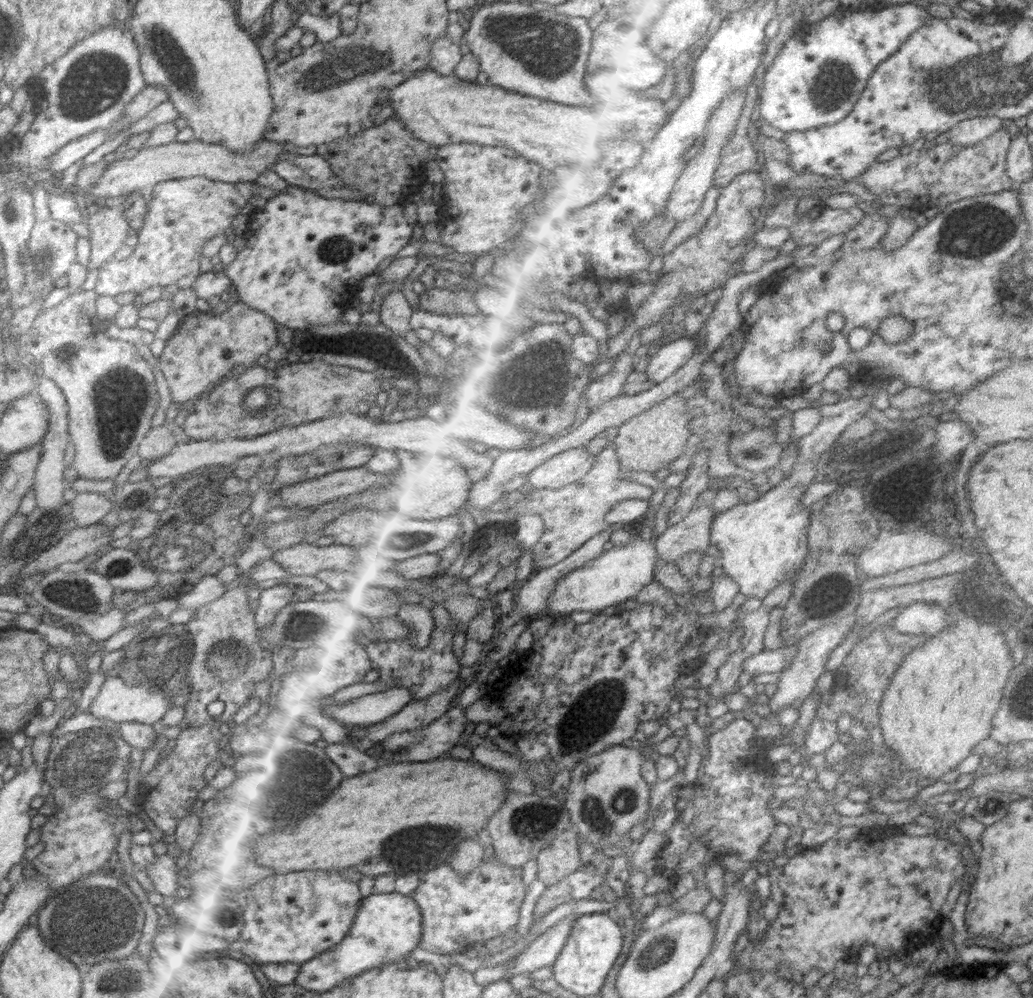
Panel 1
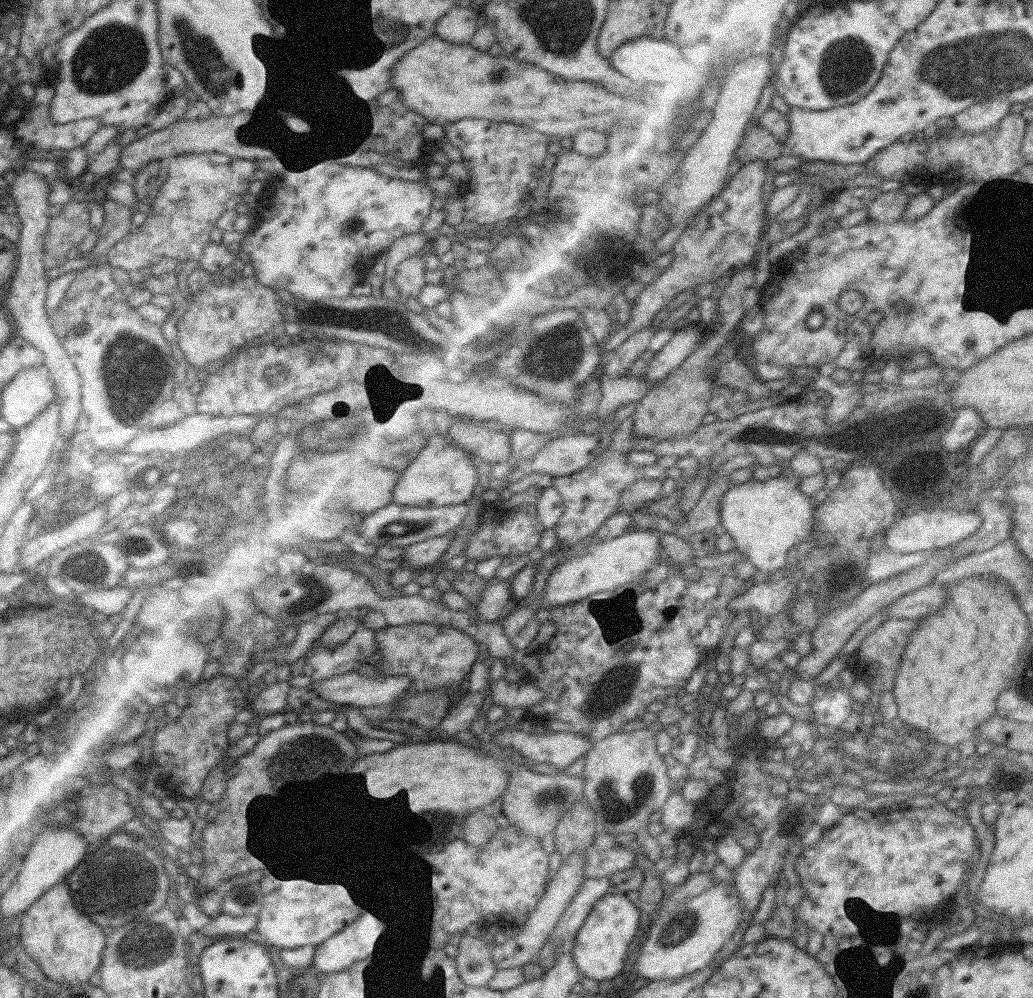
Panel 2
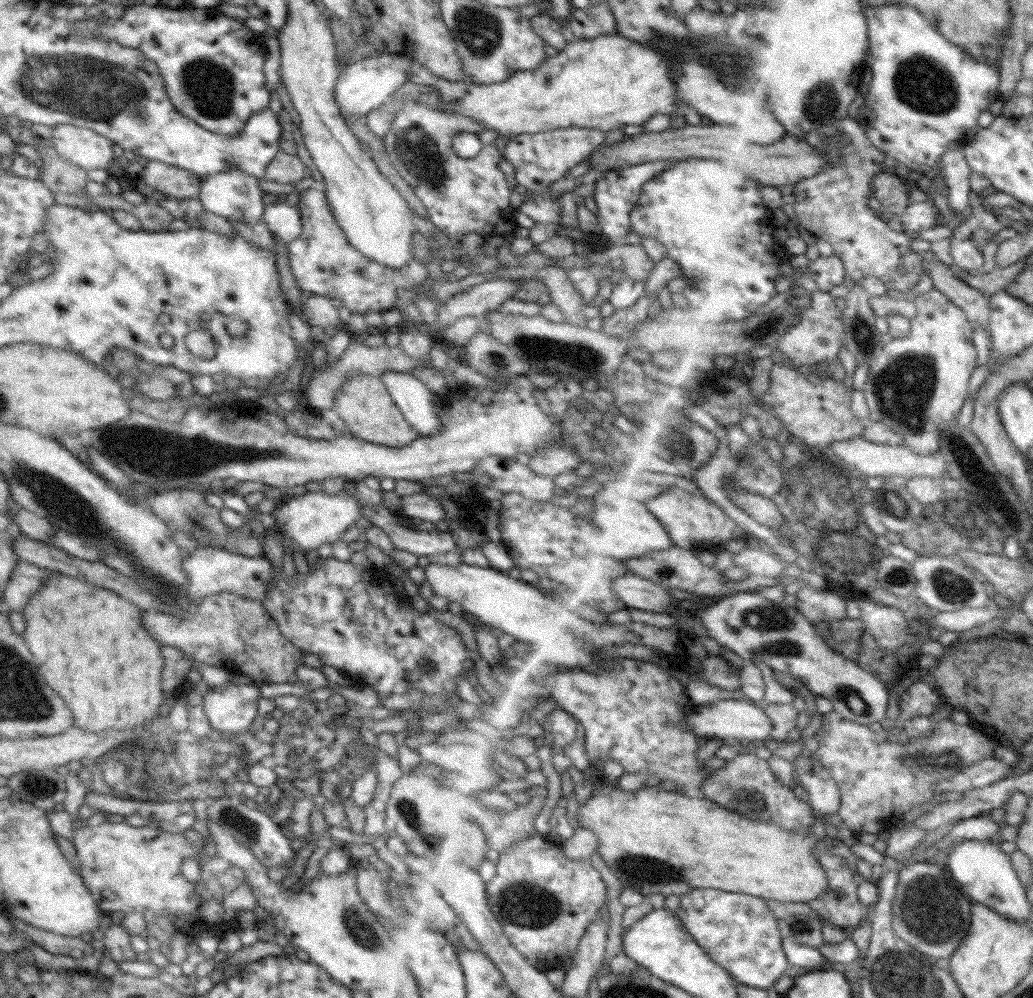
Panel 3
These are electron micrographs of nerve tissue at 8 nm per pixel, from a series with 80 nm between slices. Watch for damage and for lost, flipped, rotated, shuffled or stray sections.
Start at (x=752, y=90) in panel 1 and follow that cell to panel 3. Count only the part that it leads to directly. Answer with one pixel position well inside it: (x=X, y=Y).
(x=286, y=168)

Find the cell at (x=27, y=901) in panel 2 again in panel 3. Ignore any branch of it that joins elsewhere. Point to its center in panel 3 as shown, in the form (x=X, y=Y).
(x=985, y=873)

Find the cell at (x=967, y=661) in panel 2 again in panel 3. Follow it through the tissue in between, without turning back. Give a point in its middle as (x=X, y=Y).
(x=90, y=645)

